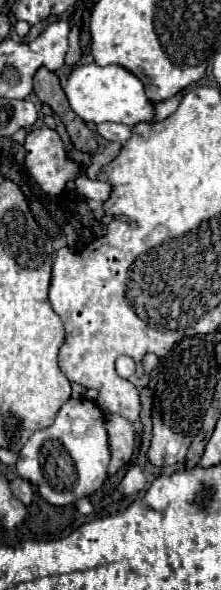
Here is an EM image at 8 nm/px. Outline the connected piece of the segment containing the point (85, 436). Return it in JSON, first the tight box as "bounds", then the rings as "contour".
{"bounds":[17,398,109,506],"contour":[[[69,398],[49,428],[37,430],[19,452],[17,472],[37,486],[39,494],[53,506],[69,506],[91,496],[107,480],[109,436],[101,408],[87,398]]]}

